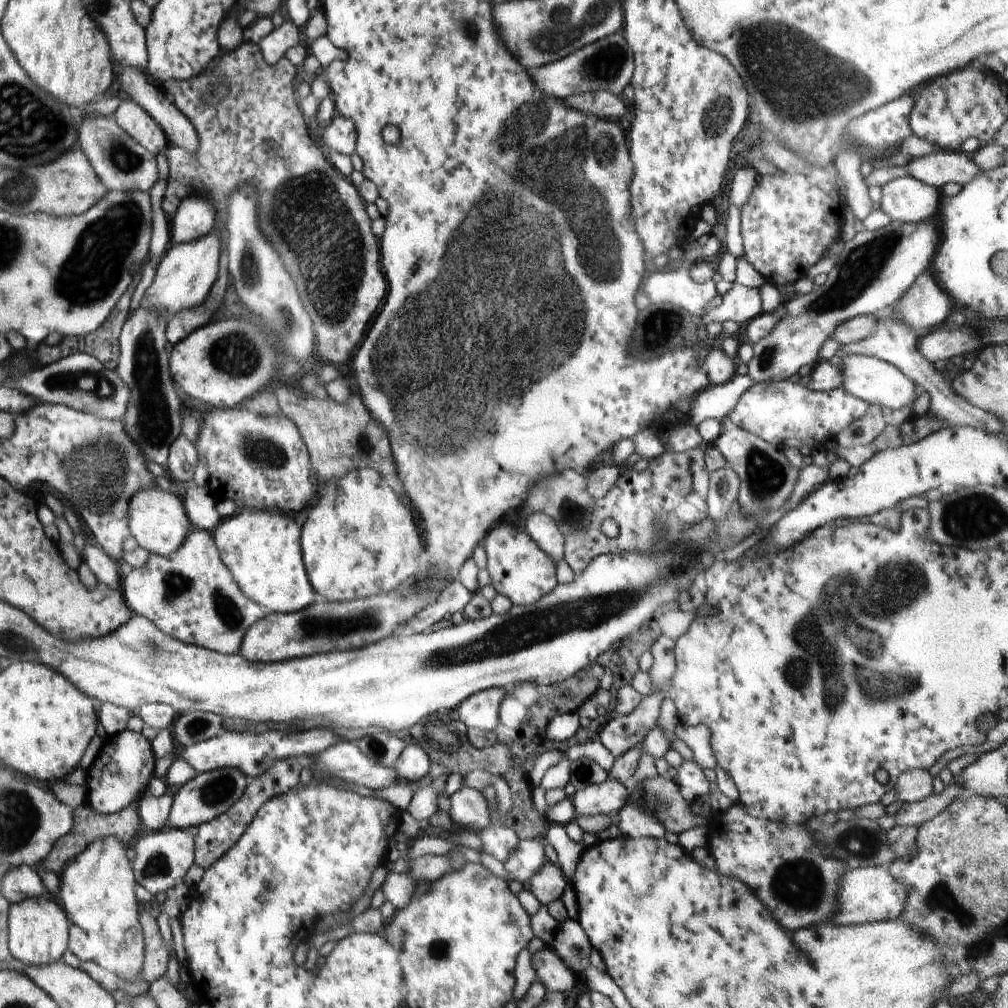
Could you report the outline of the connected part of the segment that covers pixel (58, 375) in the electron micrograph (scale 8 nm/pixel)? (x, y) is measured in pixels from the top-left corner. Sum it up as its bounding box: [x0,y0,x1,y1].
[7,352,130,420]

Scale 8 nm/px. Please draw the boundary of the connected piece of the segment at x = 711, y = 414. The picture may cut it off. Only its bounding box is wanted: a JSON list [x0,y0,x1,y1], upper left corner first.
[688,374,753,429]

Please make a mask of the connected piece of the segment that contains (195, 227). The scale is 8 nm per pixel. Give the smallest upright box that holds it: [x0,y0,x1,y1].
[169,194,215,246]

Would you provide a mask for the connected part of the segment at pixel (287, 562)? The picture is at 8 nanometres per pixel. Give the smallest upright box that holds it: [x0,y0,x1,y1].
[212,512,316,613]

